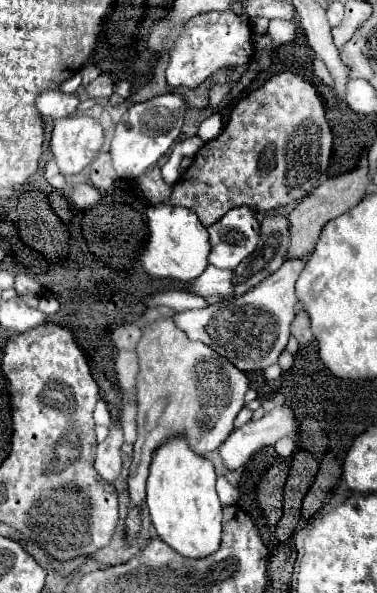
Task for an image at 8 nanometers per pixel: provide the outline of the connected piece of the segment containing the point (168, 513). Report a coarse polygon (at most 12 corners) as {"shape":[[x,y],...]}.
{"shape":[[186,438],[154,452],[148,510],[186,558],[220,548],[210,460]]}

